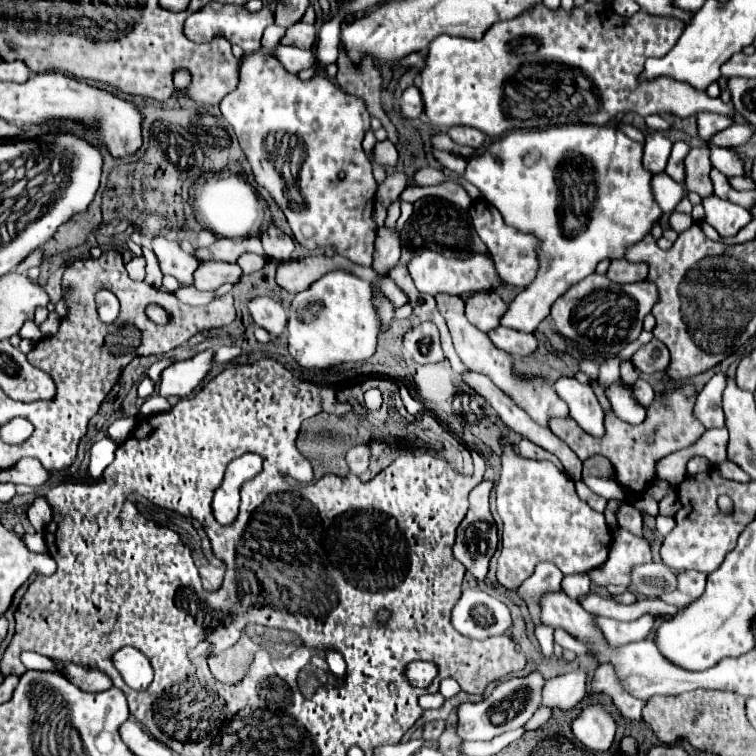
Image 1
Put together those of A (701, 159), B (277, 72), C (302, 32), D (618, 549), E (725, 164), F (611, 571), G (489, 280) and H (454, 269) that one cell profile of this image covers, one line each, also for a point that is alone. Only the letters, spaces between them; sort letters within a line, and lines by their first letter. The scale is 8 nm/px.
A
B
C
D F
E
G H

